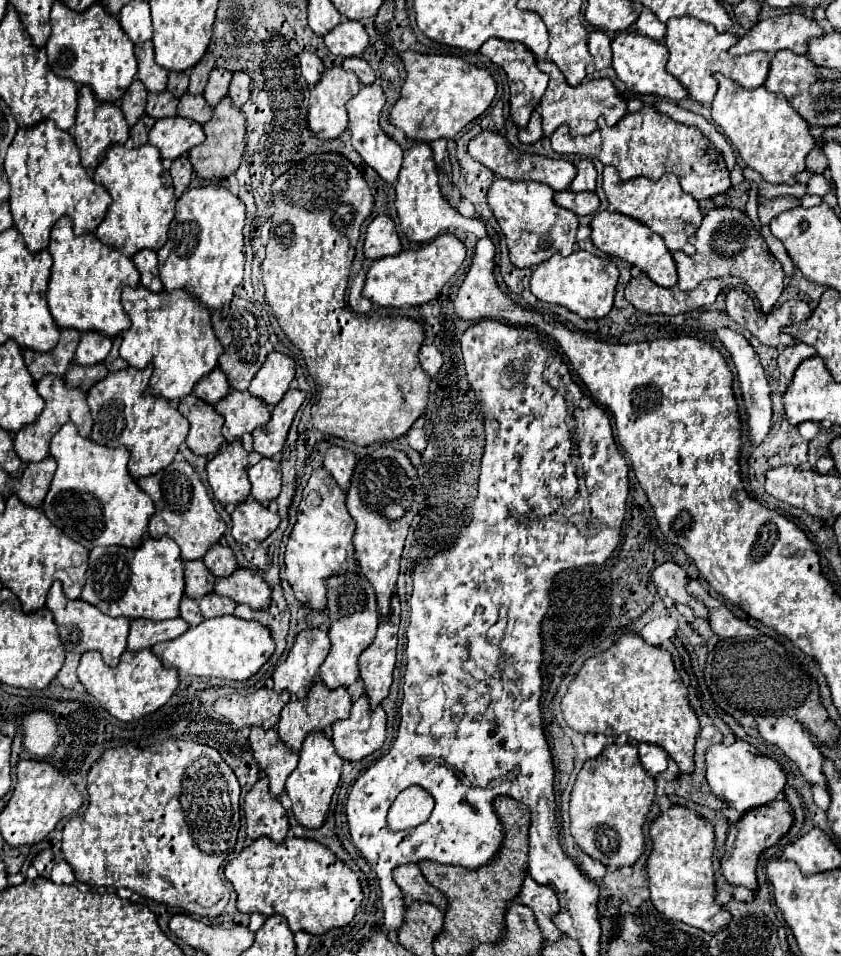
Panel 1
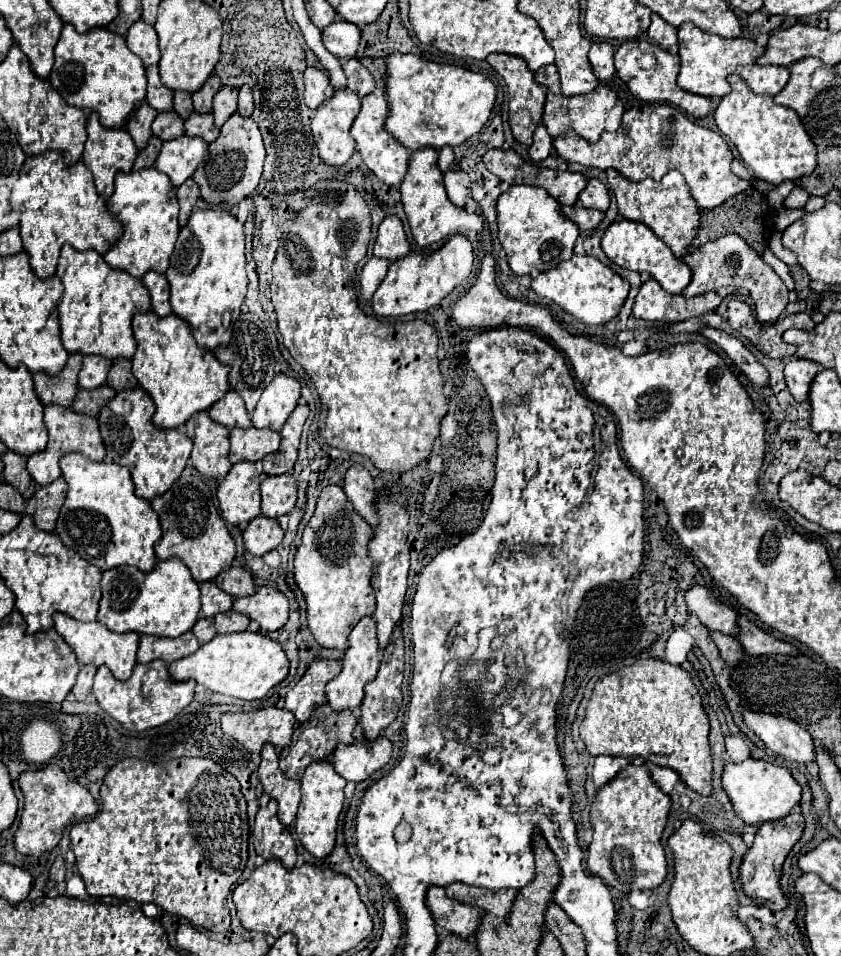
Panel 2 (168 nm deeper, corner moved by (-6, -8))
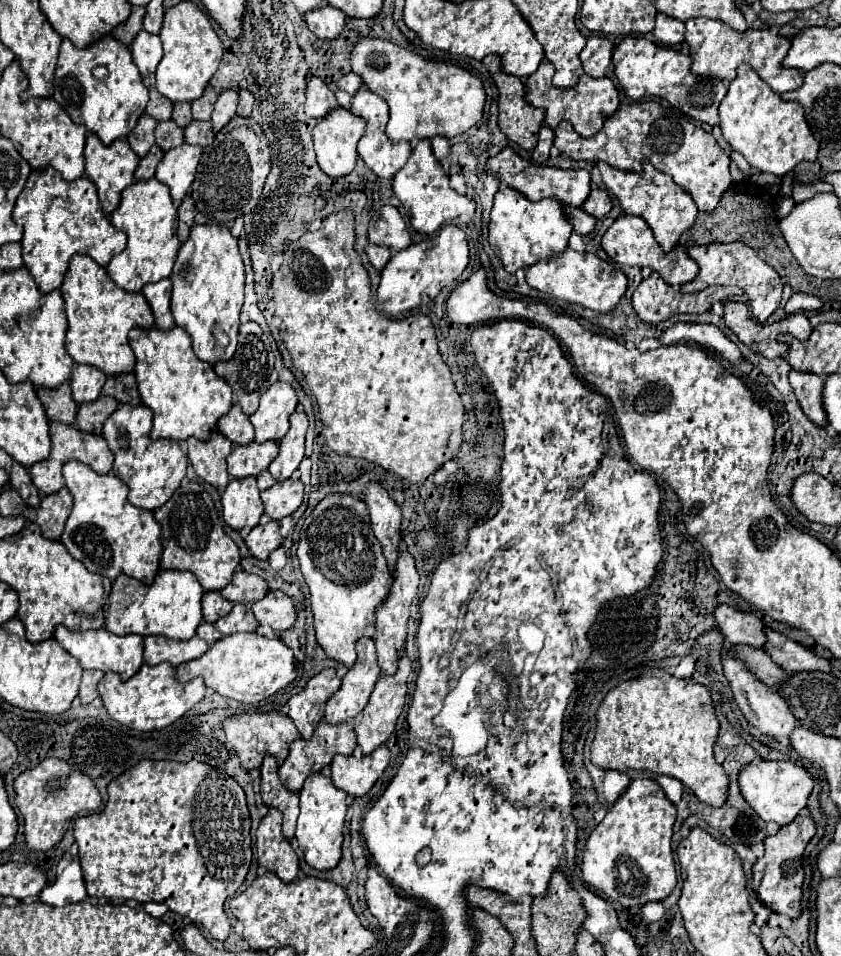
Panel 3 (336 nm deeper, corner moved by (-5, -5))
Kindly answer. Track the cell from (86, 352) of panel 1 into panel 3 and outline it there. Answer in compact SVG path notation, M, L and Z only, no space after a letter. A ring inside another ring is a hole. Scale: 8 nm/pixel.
M76 365L70 377L72 397L78 405L86 401L96 401L100 397L100 389L106 383L106 375L92 365Z

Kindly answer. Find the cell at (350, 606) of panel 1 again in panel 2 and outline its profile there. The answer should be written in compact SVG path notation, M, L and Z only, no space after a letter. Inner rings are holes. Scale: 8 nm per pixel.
M363 616L351 630L349 634L349 648L345 650L343 656L343 670L331 680L331 684L325 686L325 694L329 700L329 706L333 710L345 710L345 708L355 708L363 700L363 688L369 680L373 680L379 662L381 662L381 650L377 644L377 628L375 628L373 616Z

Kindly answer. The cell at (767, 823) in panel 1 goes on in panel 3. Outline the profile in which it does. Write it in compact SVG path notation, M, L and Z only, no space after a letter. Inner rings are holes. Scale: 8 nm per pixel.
M798 815L790 825L780 827L780 831L772 837L766 837L764 847L766 853L760 861L760 865L756 867L756 875L754 879L754 891L758 893L760 901L776 911L776 913L784 913L790 919L800 917L802 913L802 879L804 879L804 869L802 869L802 853L808 845L808 841L814 837L816 833L816 825L812 821L812 817L808 815ZM768 865L768 867L766 867ZM790 881L790 887L788 887Z

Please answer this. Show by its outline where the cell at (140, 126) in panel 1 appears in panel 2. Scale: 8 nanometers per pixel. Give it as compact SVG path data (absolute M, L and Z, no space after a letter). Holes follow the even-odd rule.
M151 136L149 138L149 142L147 142L147 146L139 152L139 156L137 156L137 160L135 160L135 170L141 170L141 168L149 168L149 166L153 166L155 164L155 160L157 160L157 154L159 154L159 148L161 148L161 144L163 144L163 140L161 138L157 138L157 136Z

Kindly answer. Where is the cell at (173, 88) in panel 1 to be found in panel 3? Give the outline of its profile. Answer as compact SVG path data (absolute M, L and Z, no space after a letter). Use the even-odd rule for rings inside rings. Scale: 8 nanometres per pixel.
M174 103L174 113L172 113L174 123L178 123L182 129L192 121L190 113L190 103Z

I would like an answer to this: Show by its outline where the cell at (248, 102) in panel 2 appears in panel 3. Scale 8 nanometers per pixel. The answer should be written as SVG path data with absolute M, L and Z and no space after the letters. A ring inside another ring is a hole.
M240 91L240 103L238 103L238 109L236 109L236 115L240 117L250 117L250 111L252 111L252 105L254 105L254 95L250 91Z

